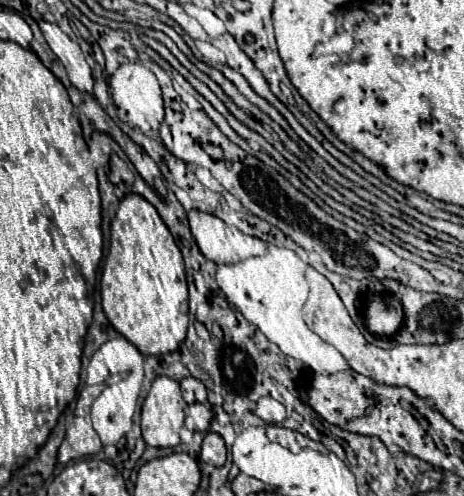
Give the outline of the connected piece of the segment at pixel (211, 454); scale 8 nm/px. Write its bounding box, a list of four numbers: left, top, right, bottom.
[200,433,226,467]

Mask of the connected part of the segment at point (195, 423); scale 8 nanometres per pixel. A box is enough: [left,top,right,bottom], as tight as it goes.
[186,403,212,431]

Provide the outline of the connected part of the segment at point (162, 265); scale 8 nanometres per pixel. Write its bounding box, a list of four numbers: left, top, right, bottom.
[100,195,190,355]

